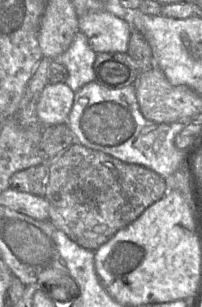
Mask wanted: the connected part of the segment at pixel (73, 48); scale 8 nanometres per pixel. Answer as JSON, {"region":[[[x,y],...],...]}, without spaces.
{"region":[[[78,31],[68,50],[52,60],[66,67],[68,71],[66,84],[76,92],[84,85],[96,81],[94,71],[96,56],[97,53],[90,47],[87,37]]]}

